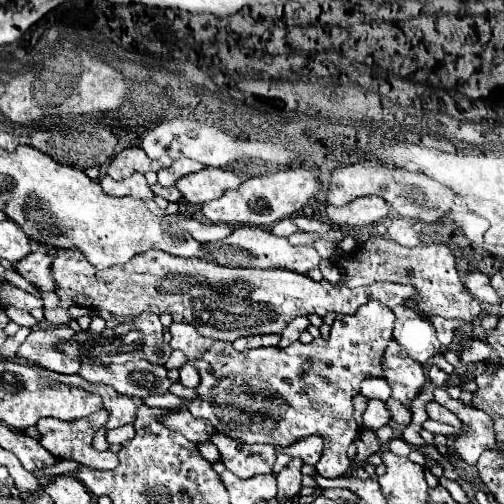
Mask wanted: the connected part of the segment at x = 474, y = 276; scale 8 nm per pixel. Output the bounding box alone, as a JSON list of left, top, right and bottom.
[465,270,501,304]

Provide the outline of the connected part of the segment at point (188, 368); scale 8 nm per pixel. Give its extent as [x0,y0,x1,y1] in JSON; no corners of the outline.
[179,364,199,388]

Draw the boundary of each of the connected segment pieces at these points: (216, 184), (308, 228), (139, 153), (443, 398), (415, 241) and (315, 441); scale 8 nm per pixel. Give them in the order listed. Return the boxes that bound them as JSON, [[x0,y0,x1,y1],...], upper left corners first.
[[175,168,241,204],[293,216,331,232],[107,146,171,180],[433,388,495,464],[387,218,423,248],[277,436,323,466]]

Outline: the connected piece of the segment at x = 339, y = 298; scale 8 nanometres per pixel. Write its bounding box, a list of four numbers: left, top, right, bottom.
[53,248,415,342]

